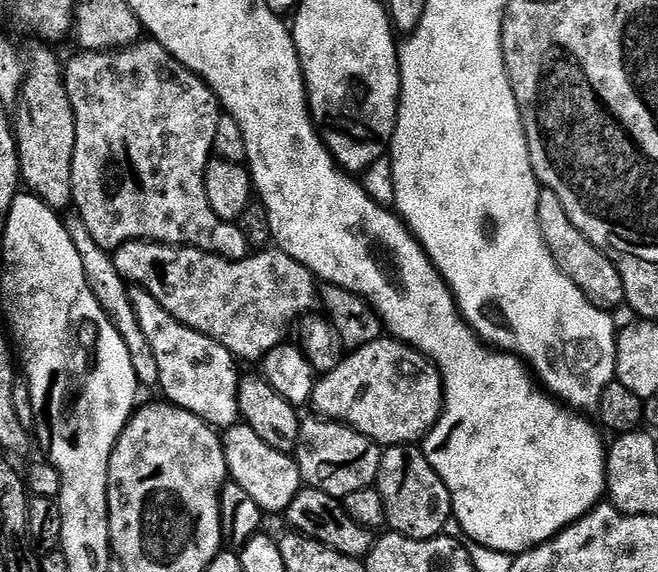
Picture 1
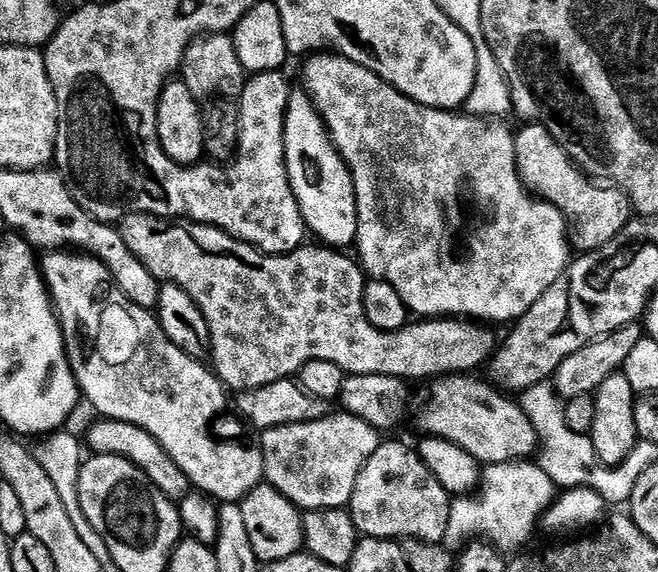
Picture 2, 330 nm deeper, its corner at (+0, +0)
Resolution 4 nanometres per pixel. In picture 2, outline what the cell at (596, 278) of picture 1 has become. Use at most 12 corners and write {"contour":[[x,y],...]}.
{"contour":[[543,123],[514,136],[528,192],[569,245],[593,252],[628,225],[630,201],[576,167]]}

